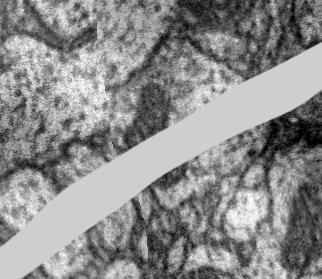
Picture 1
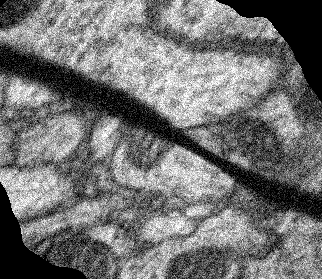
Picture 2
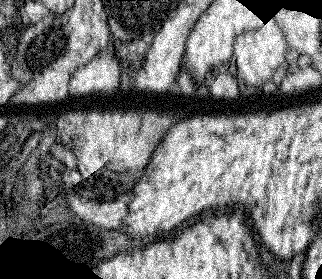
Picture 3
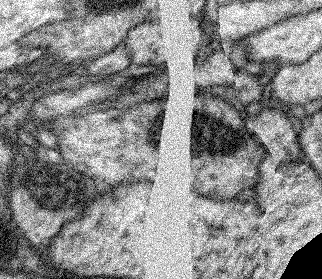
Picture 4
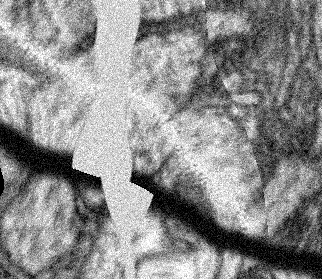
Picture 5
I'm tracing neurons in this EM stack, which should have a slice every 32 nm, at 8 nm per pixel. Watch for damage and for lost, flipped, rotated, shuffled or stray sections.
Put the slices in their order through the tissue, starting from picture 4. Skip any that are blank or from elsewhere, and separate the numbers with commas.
4, 3, 5, 2, 1

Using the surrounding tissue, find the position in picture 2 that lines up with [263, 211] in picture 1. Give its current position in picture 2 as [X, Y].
[185, 231]

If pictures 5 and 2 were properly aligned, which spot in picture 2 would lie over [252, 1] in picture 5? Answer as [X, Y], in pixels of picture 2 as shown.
[309, 129]

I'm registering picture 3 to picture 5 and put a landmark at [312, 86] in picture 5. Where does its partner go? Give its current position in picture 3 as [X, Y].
[0, 145]

